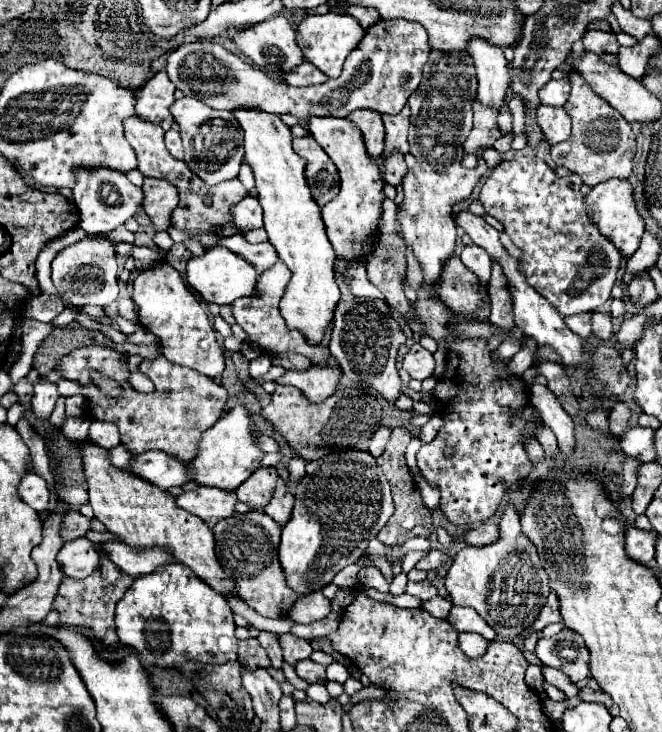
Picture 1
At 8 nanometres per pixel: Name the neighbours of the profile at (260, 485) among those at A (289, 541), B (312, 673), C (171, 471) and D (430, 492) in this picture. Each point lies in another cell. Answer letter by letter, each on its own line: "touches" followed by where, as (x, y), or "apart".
A: apart
B: apart
C: apart
D: apart

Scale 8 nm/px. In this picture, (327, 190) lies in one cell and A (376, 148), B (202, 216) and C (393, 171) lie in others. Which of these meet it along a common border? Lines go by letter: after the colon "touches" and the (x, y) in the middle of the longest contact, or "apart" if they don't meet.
A: apart
B: apart
C: apart

